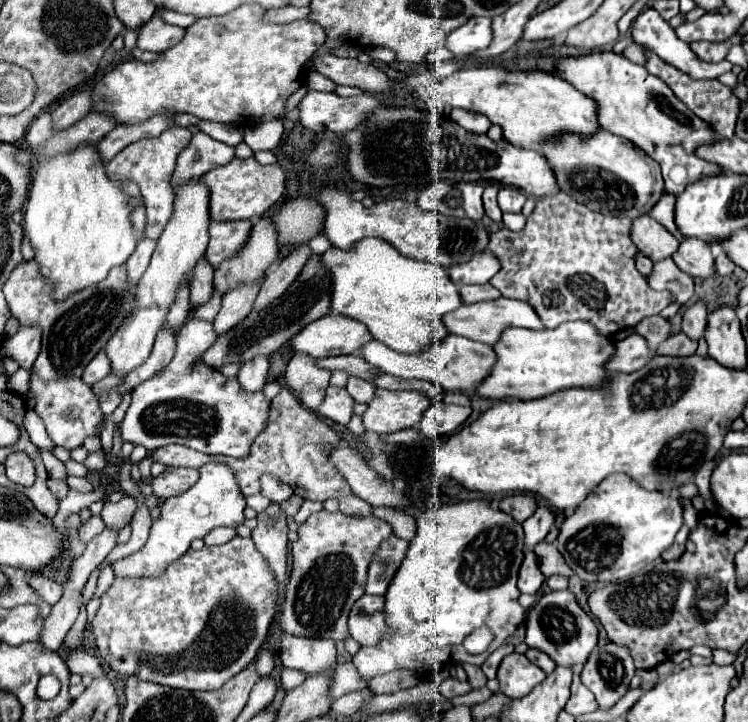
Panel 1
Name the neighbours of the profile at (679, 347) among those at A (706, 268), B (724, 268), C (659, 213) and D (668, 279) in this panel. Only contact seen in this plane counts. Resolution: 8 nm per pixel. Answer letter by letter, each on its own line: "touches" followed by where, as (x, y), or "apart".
A: apart
B: apart
C: apart
D: apart

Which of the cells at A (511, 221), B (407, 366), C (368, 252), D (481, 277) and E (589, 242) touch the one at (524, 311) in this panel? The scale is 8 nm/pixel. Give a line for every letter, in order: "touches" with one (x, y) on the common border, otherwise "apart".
A: apart
B: touches (472, 339)
C: touches (446, 314)
D: apart
E: touches (530, 305)

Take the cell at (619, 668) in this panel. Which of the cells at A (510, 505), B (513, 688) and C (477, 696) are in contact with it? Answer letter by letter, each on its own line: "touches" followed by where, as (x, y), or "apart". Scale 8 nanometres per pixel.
A: apart
B: apart
C: apart

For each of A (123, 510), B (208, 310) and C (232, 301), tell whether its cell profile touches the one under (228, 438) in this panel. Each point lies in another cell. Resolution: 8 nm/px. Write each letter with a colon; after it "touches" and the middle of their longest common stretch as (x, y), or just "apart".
A: apart
B: touches (202, 318)
C: touches (213, 329)

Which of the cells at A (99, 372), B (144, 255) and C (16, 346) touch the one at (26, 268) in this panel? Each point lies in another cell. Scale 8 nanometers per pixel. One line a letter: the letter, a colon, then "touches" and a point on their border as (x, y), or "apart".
A: touches (86, 366)
B: touches (126, 276)
C: touches (40, 339)

